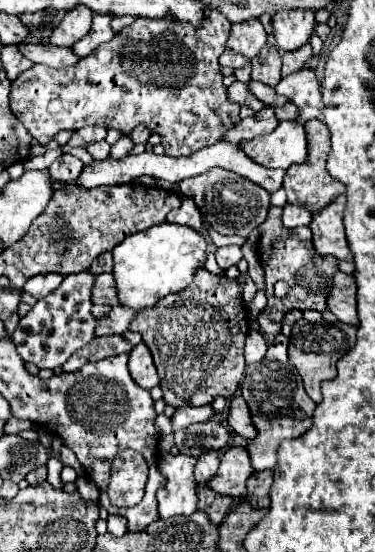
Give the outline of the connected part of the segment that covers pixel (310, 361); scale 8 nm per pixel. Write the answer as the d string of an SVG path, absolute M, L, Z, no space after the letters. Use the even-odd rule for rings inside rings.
M300 319L294 327L292 327L292 335L290 335L290 345L288 345L288 355L290 355L290 363L294 363L294 367L298 369L302 381L304 381L304 389L306 393L320 403L322 401L322 391L320 391L320 383L334 379L336 377L336 361L346 355L352 347L356 345L356 327L354 325L346 325L342 321L336 323L328 323L326 319L320 319L316 323Z

